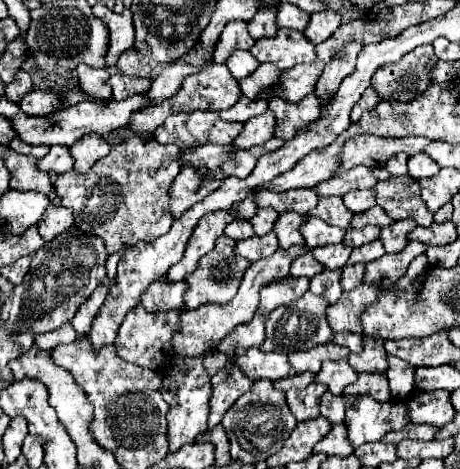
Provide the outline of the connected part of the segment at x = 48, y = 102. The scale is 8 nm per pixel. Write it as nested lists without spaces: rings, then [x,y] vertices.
[[[35,89],[35,91],[27,93],[27,95],[21,99],[19,107],[21,107],[25,113],[27,113],[27,109],[35,109],[35,111],[33,111],[35,115],[51,115],[51,113],[55,111],[55,107],[57,107],[57,99],[59,99],[57,93]]]

